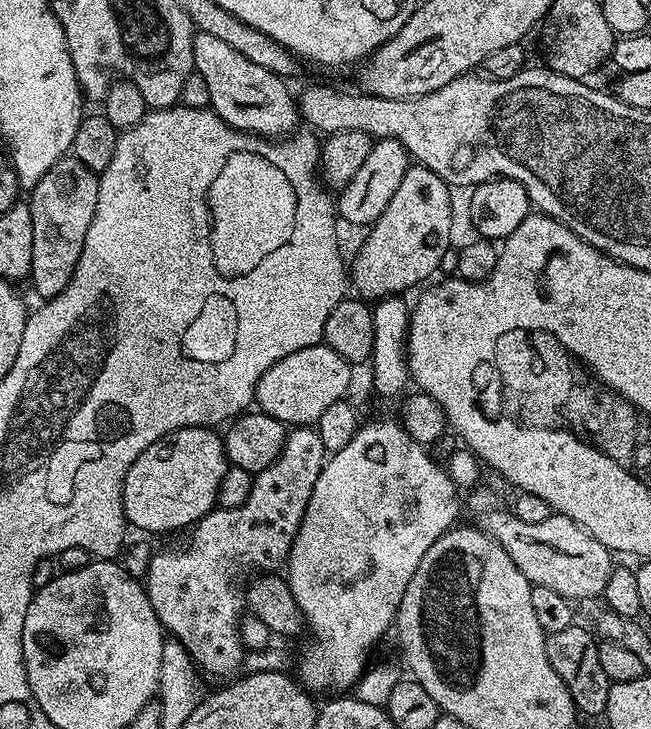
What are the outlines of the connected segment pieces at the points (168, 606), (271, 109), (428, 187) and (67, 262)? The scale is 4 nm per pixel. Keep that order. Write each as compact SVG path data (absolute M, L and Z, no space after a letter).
M293 427L284 439L284 449L280 451L280 456L273 464L266 466L266 470L255 473L250 498L246 498L242 506L213 508L198 523L191 525L192 537L185 548L172 548L169 552L160 553L157 551L149 562L146 591L150 606L154 606L154 614L159 618L165 633L179 640L205 677L232 678L241 671L246 655L246 647L240 639L242 592L232 585L232 576L238 575L243 568L276 570L279 564L281 567L287 561L288 552L298 534L298 526L306 514L314 482L318 482L318 474L322 474L325 463L322 438L316 433L315 427Z
M197 31L194 35L194 71L202 74L202 78L206 78L206 87L210 90L212 111L218 113L232 128L238 129L239 132L267 134L272 138L280 138L285 134L297 131L296 124L301 123L298 100L294 92L284 85L287 84L285 77L250 62L250 58L238 54L238 50L234 50L234 46L229 46L219 38L213 38L211 34Z
M409 166L406 174L402 178L402 186L398 186L398 190L394 190L394 198L390 198L390 206L386 206L386 210L382 210L382 214L376 219L375 224L367 229L368 237L360 244L360 253L353 260L350 260L350 284L357 288L359 295L365 301L375 302L383 300L386 296L398 296L407 291L408 288L417 288L423 285L423 280L431 281L432 275L437 274L442 262L442 254L445 254L448 249L453 247L452 243L452 196L450 186L442 178L438 178L438 174L434 174L434 170L429 168L421 168L419 166Z
M66 155L30 190L32 200L27 201L34 218L34 254L30 281L41 301L52 300L66 290L82 254L82 242L86 242L86 230L94 218L94 206L98 206L100 177L90 171L74 155Z

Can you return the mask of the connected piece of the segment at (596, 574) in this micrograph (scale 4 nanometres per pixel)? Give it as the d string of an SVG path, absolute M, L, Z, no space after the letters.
M497 510L480 514L478 526L487 536L494 538L494 542L498 542L498 546L502 546L502 550L506 550L510 558L514 558L514 566L518 566L518 570L522 570L522 574L526 574L532 584L547 586L573 602L588 600L591 596L603 597L604 587L614 567L613 553L570 518L553 514L546 518L546 522L522 522L522 518L518 518L511 510Z

